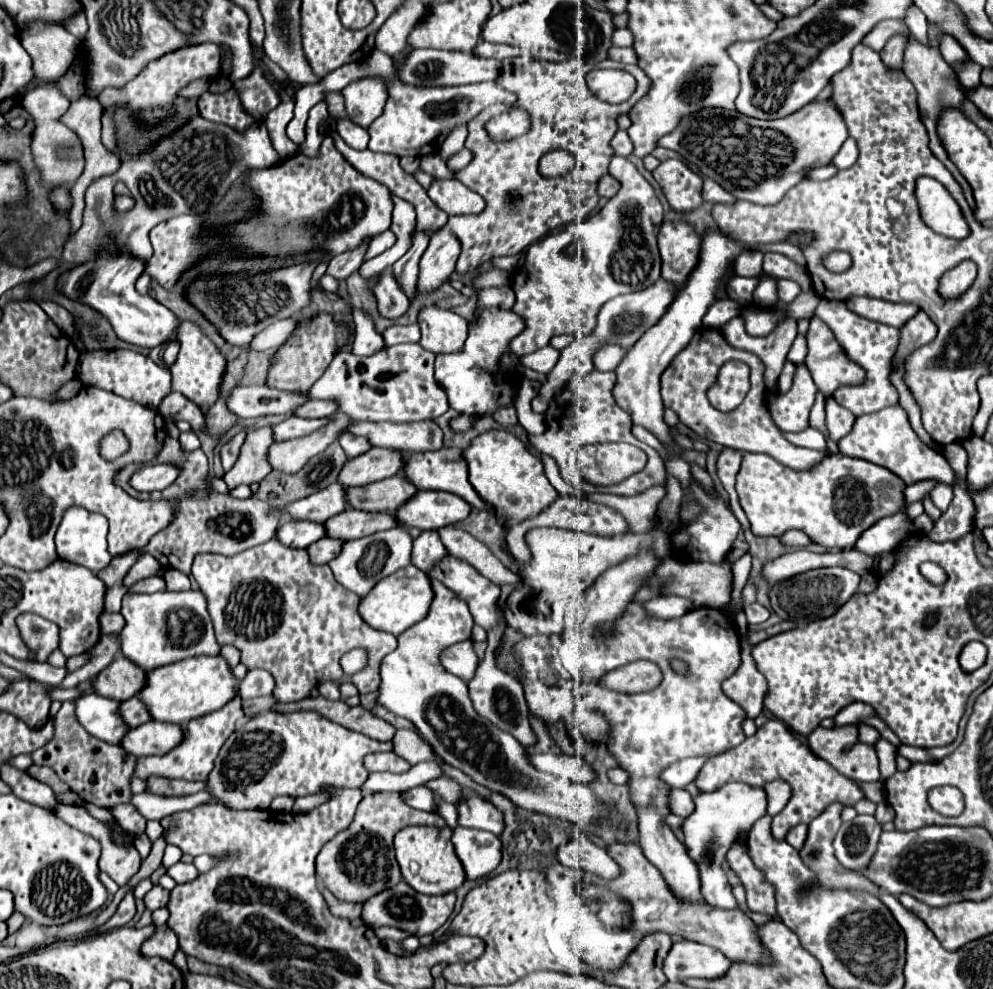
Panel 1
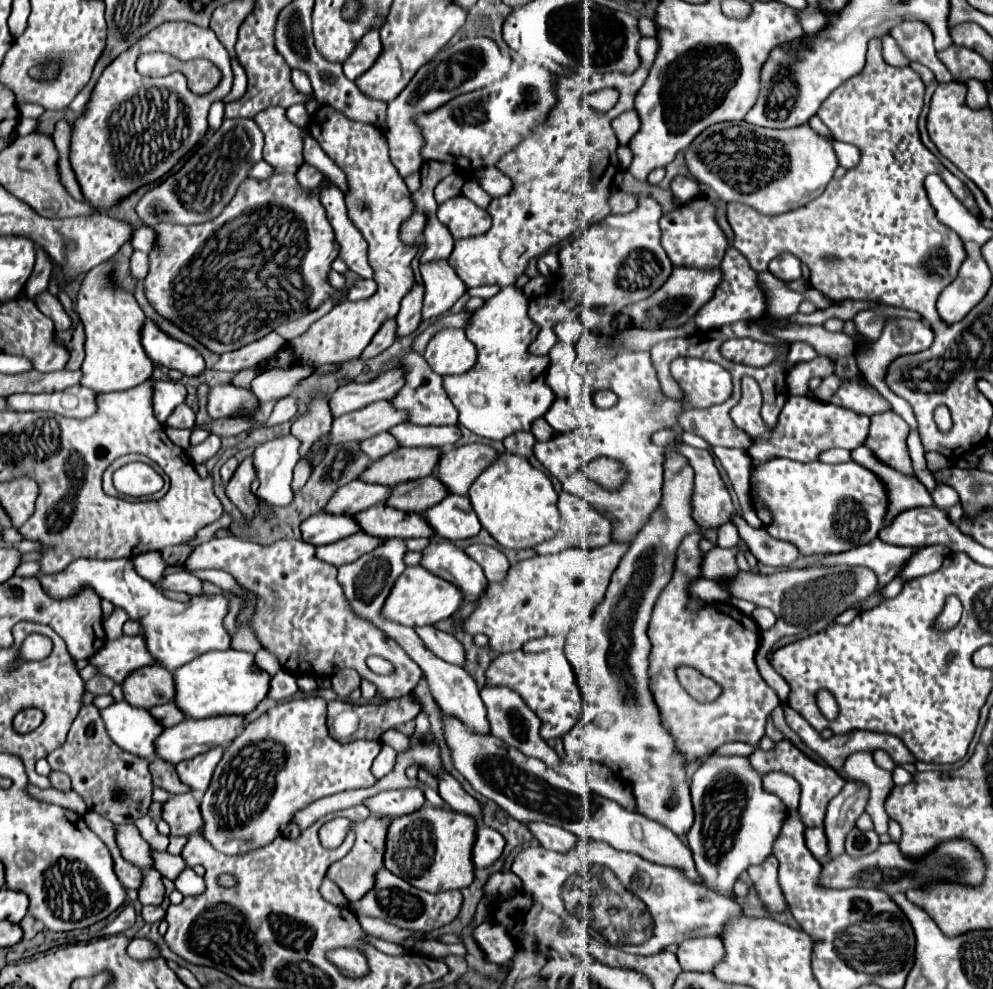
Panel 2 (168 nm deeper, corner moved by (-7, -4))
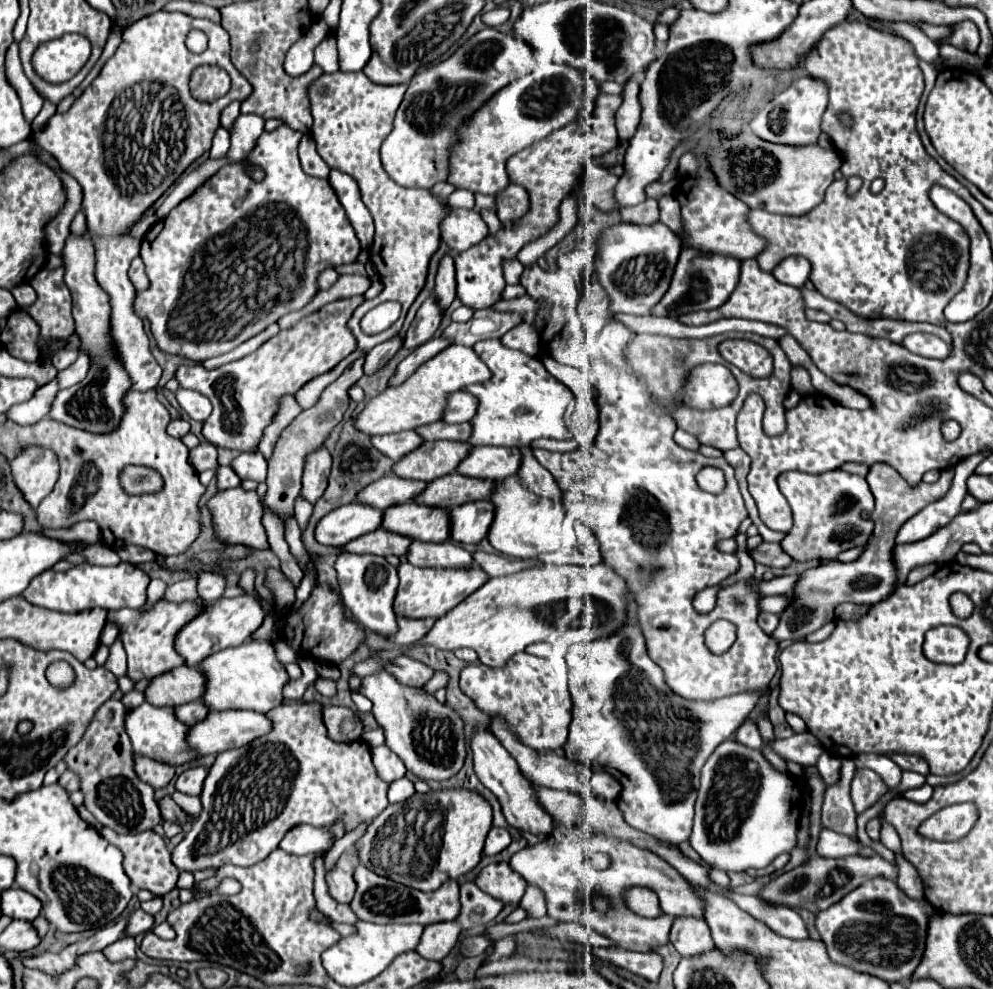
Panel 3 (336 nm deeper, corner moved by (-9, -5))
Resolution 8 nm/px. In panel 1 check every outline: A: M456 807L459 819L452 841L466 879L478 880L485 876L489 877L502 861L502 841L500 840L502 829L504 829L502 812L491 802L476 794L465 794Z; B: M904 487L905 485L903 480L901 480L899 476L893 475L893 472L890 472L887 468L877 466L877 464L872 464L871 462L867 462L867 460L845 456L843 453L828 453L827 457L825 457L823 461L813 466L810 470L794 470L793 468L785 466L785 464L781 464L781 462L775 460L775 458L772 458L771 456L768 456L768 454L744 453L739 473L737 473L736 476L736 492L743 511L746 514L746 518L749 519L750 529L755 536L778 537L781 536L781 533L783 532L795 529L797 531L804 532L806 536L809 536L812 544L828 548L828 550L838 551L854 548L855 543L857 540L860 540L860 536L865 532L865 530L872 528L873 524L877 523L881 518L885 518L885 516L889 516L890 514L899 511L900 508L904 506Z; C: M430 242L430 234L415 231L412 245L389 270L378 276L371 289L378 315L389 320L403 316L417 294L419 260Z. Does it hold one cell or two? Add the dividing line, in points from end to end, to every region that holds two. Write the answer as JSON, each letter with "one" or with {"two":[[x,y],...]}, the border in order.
{"A":{"two":[[458,825],[486,829],[499,837]]},"B":"one","C":{"two":[[389,270],[398,285],[409,300]]}}

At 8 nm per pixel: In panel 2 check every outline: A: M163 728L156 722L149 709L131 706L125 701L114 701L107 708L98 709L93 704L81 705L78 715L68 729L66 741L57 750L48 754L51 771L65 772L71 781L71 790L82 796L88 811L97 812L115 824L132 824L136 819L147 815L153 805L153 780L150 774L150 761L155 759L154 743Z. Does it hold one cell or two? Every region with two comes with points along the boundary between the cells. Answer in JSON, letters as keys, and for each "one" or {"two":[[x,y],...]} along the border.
{"A":{"two":[[99,709],[99,716],[107,735],[123,749],[136,755],[147,757],[150,760]]}}

